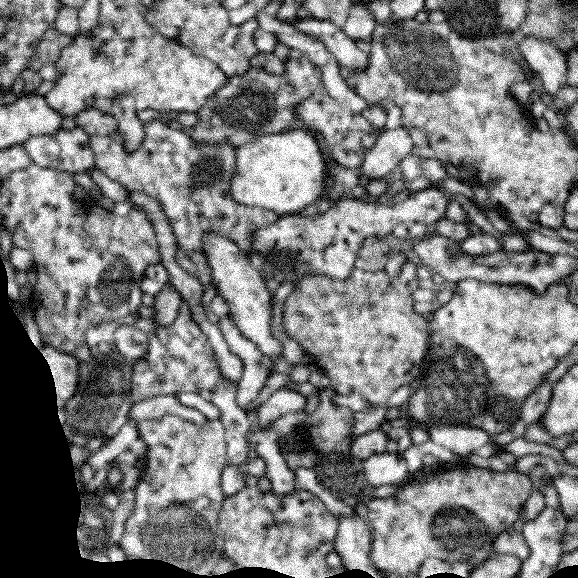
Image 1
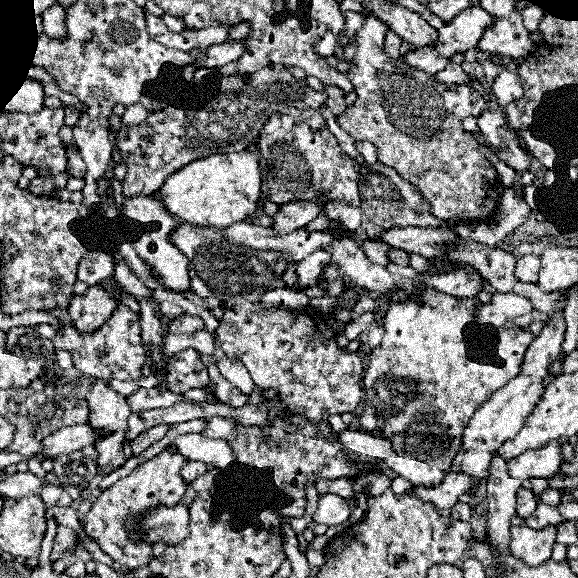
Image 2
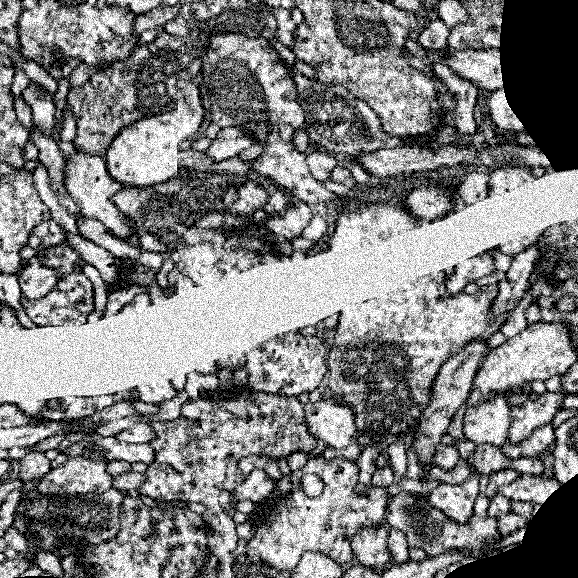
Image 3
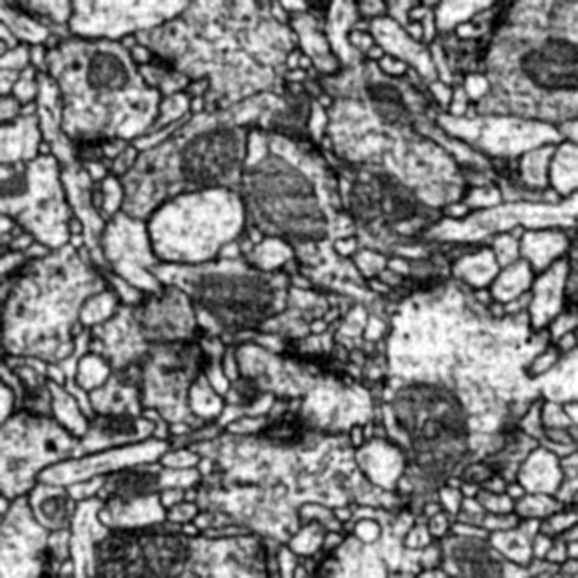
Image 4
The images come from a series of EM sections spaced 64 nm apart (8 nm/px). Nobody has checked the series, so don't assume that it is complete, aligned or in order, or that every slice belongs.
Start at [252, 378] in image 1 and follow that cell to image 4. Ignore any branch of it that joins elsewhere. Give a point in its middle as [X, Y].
[204, 401]

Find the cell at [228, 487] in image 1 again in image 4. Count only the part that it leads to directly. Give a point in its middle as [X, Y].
[173, 496]

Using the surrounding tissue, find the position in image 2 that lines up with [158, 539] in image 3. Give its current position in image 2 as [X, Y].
[233, 542]

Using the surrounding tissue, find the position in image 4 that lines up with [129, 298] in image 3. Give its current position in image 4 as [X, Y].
[188, 384]

